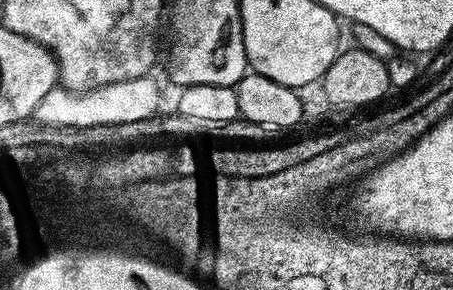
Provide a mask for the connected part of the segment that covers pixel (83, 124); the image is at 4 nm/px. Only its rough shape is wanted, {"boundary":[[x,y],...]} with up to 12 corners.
{"boundary":[[154,77],[52,88],[36,123],[90,128],[158,113]]}

